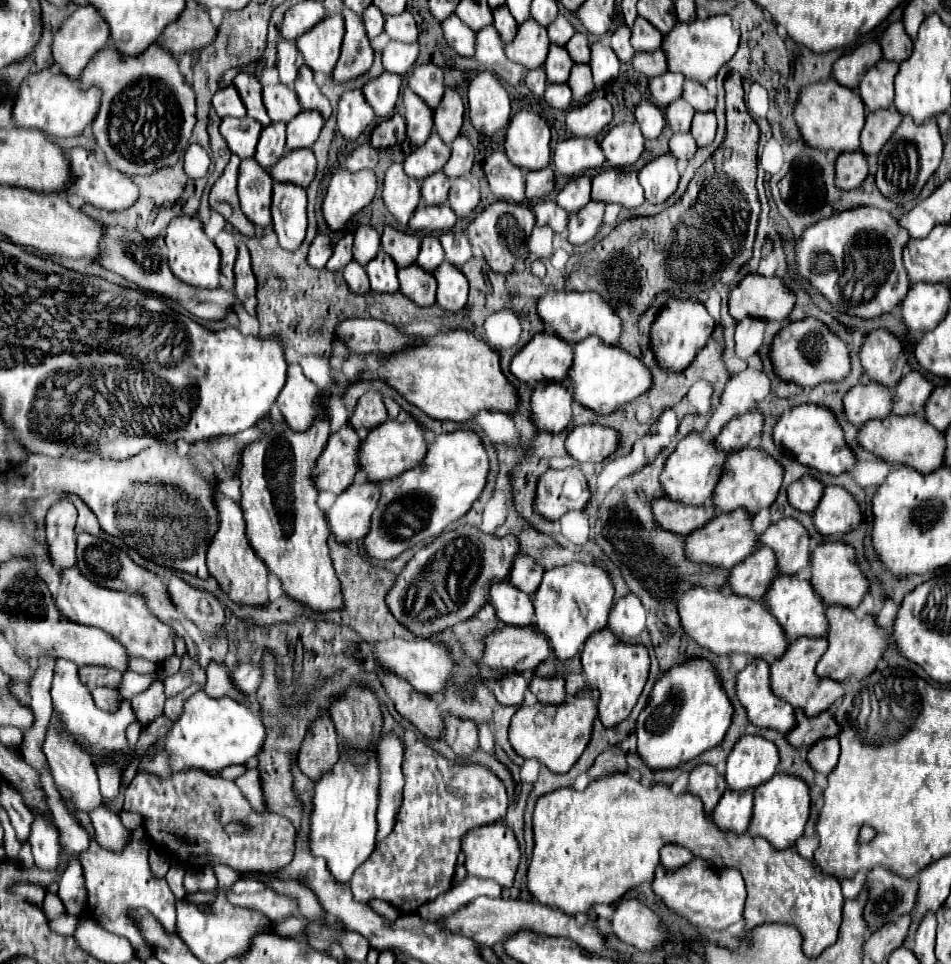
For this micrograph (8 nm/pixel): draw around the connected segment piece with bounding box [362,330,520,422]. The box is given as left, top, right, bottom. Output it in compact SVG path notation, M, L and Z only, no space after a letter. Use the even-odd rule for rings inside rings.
M454 330L454 332L448 332L448 334L438 334L438 336L432 336L432 338L422 338L418 342L418 346L394 354L388 360L386 366L380 366L378 370L364 368L362 376L366 380L370 380L370 376L386 380L390 386L400 390L406 396L408 402L412 402L424 414L428 414L432 418L438 418L438 420L464 422L464 420L472 420L480 410L514 412L518 408L518 402L520 402L520 398L516 394L516 388L510 384L510 380L504 376L504 372L500 368L500 354L496 350L488 348L482 340L478 340L468 330Z

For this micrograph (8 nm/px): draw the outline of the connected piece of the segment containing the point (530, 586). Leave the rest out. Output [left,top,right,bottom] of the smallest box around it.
[508,554,544,594]

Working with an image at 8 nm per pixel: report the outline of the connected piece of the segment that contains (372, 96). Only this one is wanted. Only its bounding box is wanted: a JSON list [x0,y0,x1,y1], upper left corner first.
[362,72,402,118]

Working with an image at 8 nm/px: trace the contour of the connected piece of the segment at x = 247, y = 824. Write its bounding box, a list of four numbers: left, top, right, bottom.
[124,772,296,872]

